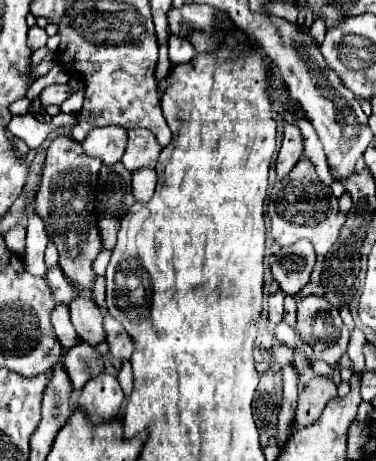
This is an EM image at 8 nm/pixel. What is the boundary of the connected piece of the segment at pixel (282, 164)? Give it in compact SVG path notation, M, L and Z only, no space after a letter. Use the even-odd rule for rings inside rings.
M285 122L283 144L281 144L281 150L279 150L279 156L277 156L277 178L285 178L301 156L303 156L301 132L299 132L297 126Z

